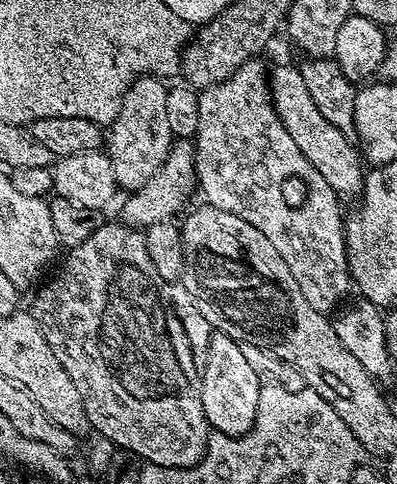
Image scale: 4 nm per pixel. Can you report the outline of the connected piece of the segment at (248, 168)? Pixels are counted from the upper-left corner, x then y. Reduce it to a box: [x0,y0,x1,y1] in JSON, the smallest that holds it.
[193,60,353,311]

